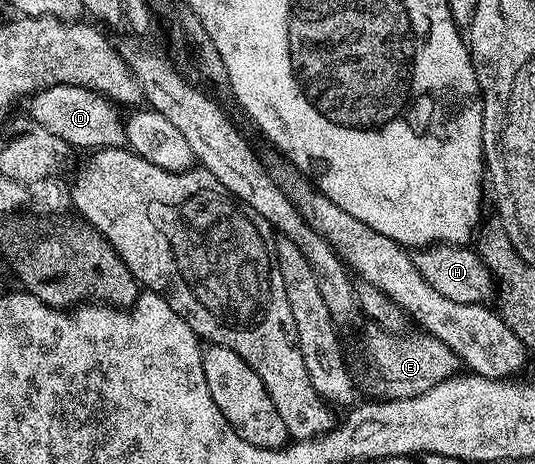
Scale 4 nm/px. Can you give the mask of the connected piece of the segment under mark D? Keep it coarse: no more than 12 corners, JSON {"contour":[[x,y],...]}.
{"contour":[[79,84],[30,97],[34,123],[72,149],[121,148],[112,101]]}

